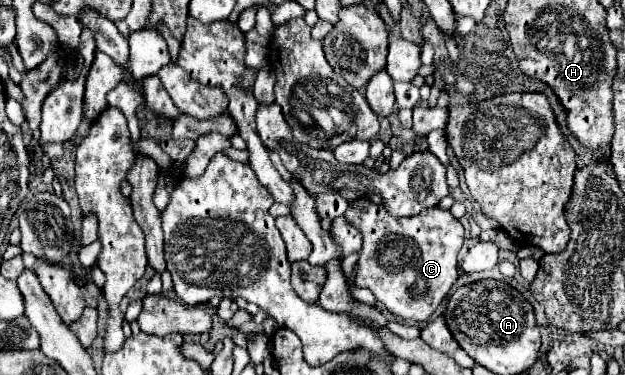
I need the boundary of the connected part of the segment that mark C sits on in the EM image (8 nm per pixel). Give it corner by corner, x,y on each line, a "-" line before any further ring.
367,198
353,200
345,218
363,234
355,284
359,288
369,288
377,302
393,316
425,322
457,282
457,254
465,240
463,224
455,220
449,210
437,206
427,208
413,218
395,218
383,206
377,206

